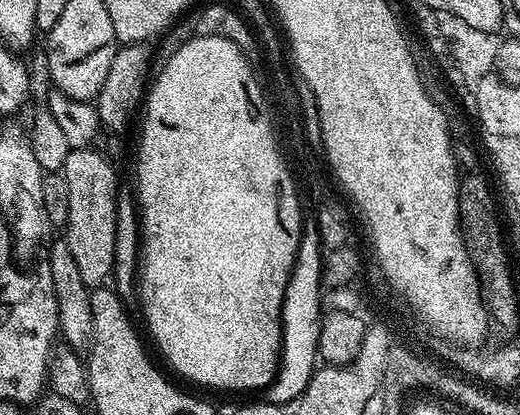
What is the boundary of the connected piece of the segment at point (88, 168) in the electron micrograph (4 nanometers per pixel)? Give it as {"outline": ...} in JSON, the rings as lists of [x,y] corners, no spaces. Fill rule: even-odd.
{"outline":[[[91,148],[71,150],[60,171],[68,184],[68,220],[64,227],[64,240],[76,259],[76,268],[80,268],[80,280],[91,288],[101,287],[105,283],[102,281],[114,273],[120,181],[108,159],[106,154]]]}

